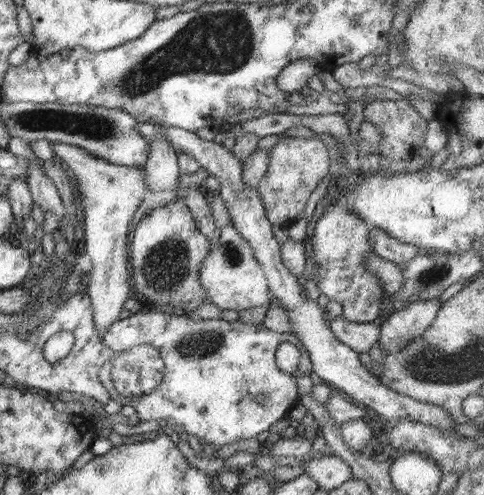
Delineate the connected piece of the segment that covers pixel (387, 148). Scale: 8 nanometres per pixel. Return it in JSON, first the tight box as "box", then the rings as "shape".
{"box":[363,98,426,159],"shape":[[[409,98],[376,99],[365,104],[363,111],[364,119],[376,125],[382,131],[382,143],[374,154],[392,159],[406,159],[415,154],[414,146],[418,151],[418,146],[423,146],[426,136],[426,119],[424,119],[414,106],[410,105]]]}

